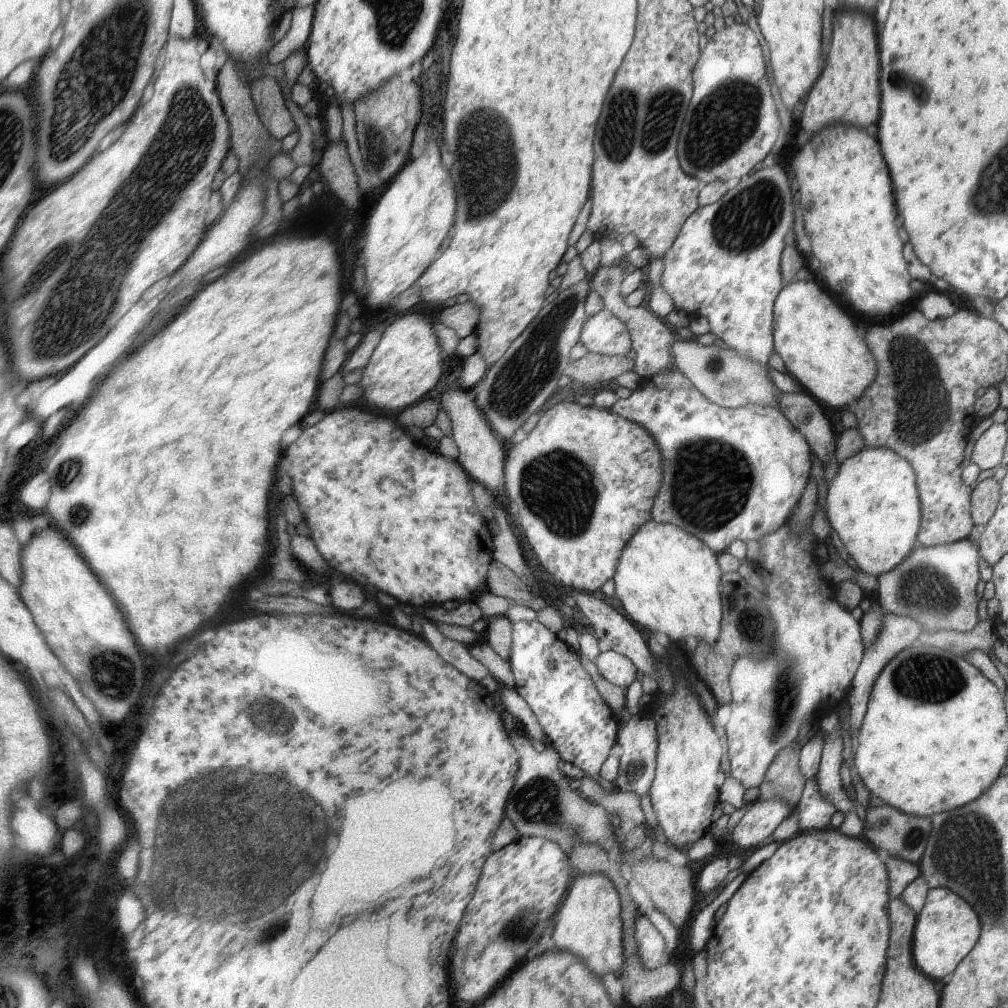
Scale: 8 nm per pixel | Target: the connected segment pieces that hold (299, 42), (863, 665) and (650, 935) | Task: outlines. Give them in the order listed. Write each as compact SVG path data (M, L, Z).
M308 4L308 6L298 6L293 8L293 19L291 22L290 30L286 36L276 42L268 52L268 60L270 64L280 64L286 60L290 54L298 52L300 48L304 48L309 40L310 33L312 32L312 25L314 20L316 4Z
M888 611L882 614L882 628L880 628L876 640L874 640L870 646L865 646L862 662L860 662L860 666L854 675L852 688L850 688L850 694L848 694L847 702L850 706L851 735L858 733L862 726L863 718L867 711L867 704L870 700L870 693L872 692L876 678L878 678L884 666L886 666L898 652L918 643L920 635L924 632L923 628L924 626L922 624L918 624L918 622L912 620L912 618L904 618L904 616L890 614Z
M640 914L636 919L635 937L638 941L638 956L644 968L656 969L667 962L666 937L648 917Z

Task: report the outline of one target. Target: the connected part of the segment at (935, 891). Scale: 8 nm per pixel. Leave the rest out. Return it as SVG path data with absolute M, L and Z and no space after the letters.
M944 887L929 889L926 902L919 912L919 923L915 932L915 960L922 972L934 980L944 978L974 950L982 934L982 921L978 913L959 893Z

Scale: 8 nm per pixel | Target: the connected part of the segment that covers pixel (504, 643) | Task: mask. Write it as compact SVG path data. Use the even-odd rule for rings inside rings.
M500 614L483 617L488 626L484 632L478 633L476 643L489 644L498 656L508 660L512 648L512 622Z

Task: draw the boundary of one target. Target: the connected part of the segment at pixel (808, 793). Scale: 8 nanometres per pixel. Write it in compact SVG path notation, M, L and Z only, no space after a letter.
M808 778L802 791L802 798L794 808L798 808L793 817L797 832L830 828L831 818L838 810L823 792L820 792L817 778Z

